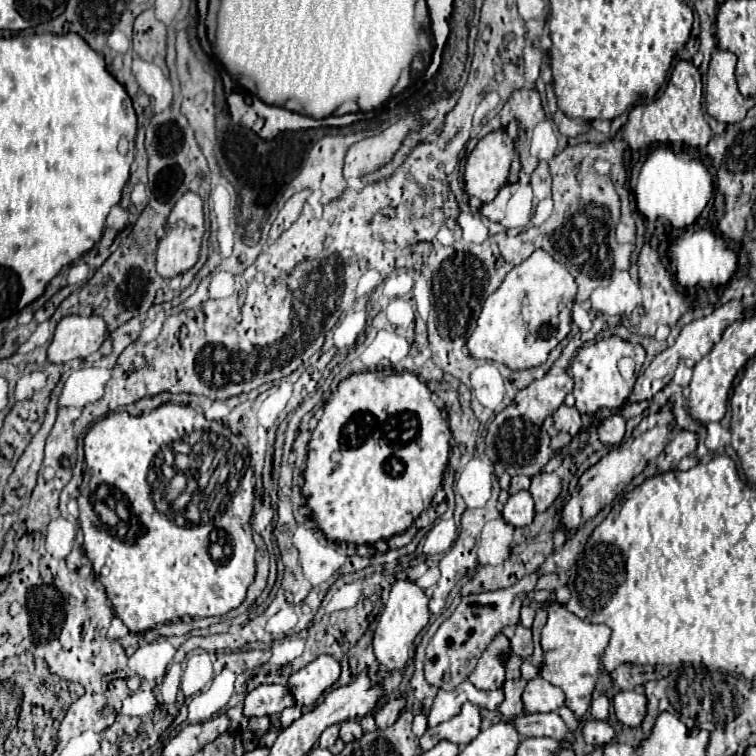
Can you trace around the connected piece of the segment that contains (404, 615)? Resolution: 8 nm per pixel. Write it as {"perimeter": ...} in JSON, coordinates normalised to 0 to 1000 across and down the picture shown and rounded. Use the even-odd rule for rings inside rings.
{"perimeter":[[[525,767],[517,778],[515,794],[509,799],[509,807],[501,817],[499,833],[496,833],[496,844],[493,844],[493,857],[496,857],[496,868],[504,878],[504,884],[512,886],[530,886],[541,870],[541,860],[544,852],[549,847],[549,841],[567,825],[567,791],[562,788],[562,783],[544,767]]]}

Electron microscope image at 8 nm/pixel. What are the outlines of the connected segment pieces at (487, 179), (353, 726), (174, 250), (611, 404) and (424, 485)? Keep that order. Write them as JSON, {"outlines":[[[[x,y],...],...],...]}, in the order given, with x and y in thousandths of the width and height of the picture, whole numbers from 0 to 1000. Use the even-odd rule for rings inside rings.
{"outlines":[[[[655,172],[655,175],[647,175],[644,180],[639,180],[631,188],[628,198],[618,206],[618,217],[615,217],[618,257],[634,262],[636,267],[649,267],[655,262],[655,257],[660,254],[660,249],[665,243],[671,243],[673,220],[679,214],[679,206],[681,206],[681,188],[665,172]]],[[[459,952],[451,958],[451,979],[454,981],[467,981],[467,979],[475,979],[478,974],[480,974],[480,966],[478,966],[475,955]]],[[[258,254],[242,257],[218,296],[218,312],[210,317],[208,325],[208,362],[216,368],[229,368],[234,362],[247,360],[263,341],[263,325],[271,307],[271,286],[269,286],[269,265]]],[[[816,444],[798,447],[787,455],[771,458],[755,479],[758,497],[758,524],[761,540],[766,545],[787,548],[792,540],[816,540],[832,529],[837,508],[840,508],[847,488],[853,479],[853,463],[848,455],[835,455]]],[[[475,492],[451,503],[440,526],[427,537],[427,550],[419,558],[409,590],[406,619],[401,624],[403,640],[398,646],[411,669],[419,696],[435,714],[464,720],[496,720],[520,706],[536,704],[546,688],[570,667],[578,646],[583,643],[594,601],[594,561],[586,556],[583,542],[573,534],[567,513],[554,505],[544,492]],[[448,595],[454,603],[443,614],[438,598]]]]}

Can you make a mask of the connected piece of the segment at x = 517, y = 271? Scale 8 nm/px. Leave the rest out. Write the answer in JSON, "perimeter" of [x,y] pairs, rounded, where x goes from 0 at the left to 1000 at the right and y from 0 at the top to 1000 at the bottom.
{"perimeter":[[[708,331],[697,344],[684,349],[665,376],[642,397],[631,421],[631,434],[618,450],[620,468],[634,476],[652,476],[676,489],[716,484],[726,466],[755,437],[755,405],[763,376],[755,362],[739,352],[721,331]]]}

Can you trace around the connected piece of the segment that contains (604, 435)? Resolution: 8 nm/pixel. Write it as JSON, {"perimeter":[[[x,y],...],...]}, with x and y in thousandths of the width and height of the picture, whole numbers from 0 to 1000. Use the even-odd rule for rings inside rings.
{"perimeter":[[[821,550],[798,553],[795,561],[790,563],[790,579],[792,579],[800,590],[821,587],[824,577],[827,577],[827,553],[821,553]]]}

